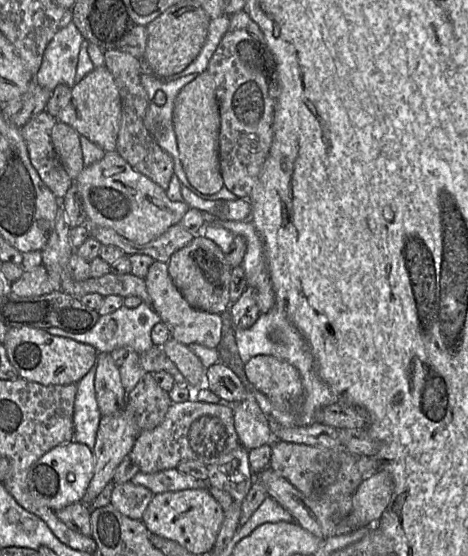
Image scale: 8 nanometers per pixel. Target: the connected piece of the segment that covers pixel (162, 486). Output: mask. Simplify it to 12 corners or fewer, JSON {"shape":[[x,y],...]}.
{"shape":[[177,468],[138,472],[130,482],[154,495],[184,489],[210,489],[206,480]]}

